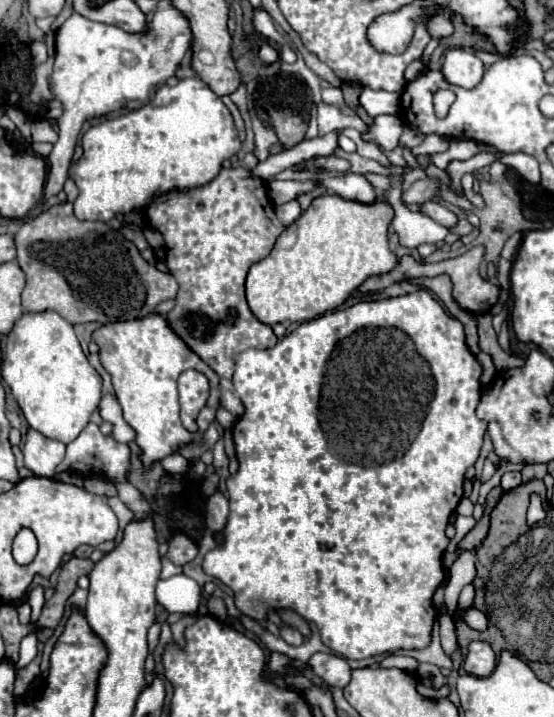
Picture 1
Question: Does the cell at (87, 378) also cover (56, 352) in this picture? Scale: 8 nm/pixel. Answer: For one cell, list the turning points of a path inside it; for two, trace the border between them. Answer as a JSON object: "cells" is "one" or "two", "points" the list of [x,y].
{"cells":"one","points":[[72,366]]}

